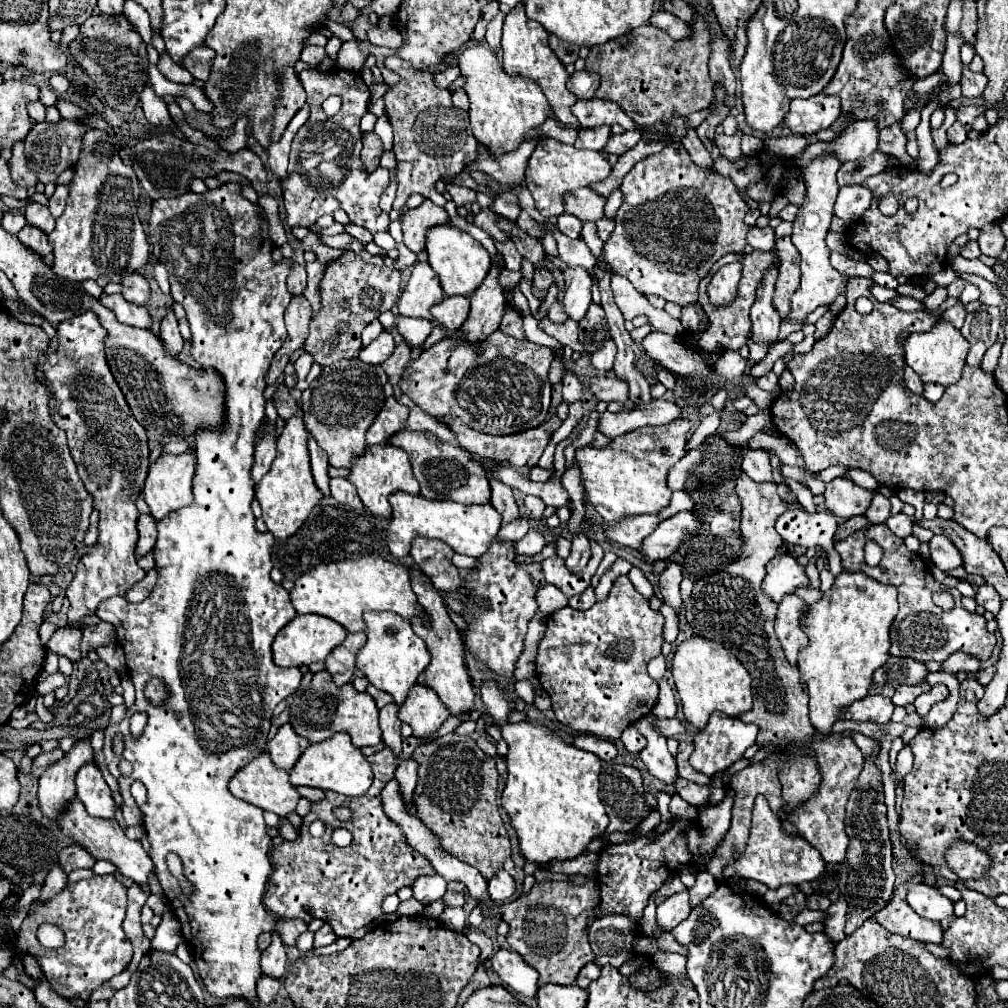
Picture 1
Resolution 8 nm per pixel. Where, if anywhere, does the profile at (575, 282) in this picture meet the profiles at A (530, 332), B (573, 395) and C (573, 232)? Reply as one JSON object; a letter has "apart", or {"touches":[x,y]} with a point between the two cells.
{"A":"apart","B":"apart","C":"apart"}

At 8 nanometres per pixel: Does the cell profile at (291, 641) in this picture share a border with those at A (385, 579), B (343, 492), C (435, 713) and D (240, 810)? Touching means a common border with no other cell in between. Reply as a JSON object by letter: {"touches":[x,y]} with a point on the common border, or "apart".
{"A":{"touches":[328,617]},"B":"apart","C":"apart","D":{"touches":[273,642]}}

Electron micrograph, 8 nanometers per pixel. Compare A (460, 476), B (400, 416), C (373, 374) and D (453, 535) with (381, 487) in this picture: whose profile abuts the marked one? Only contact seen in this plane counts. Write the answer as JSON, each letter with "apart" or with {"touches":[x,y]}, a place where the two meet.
{"A":{"touches":[409,462]},"B":{"touches":[376,444]},"C":{"touches":[359,457]},"D":{"touches":[396,492]}}

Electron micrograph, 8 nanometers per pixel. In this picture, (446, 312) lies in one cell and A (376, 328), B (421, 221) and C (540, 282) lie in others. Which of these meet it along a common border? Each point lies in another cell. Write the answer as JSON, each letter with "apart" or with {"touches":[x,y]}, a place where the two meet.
{"A":"apart","B":"apart","C":"apart"}

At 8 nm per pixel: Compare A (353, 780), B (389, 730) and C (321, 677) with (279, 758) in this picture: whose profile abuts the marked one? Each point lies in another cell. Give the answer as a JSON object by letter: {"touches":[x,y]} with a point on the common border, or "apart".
{"A":{"touches":[299,757]},"B":"apart","C":{"touches":[298,734]}}

